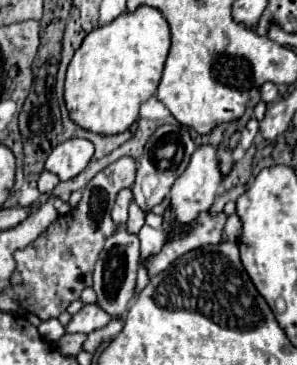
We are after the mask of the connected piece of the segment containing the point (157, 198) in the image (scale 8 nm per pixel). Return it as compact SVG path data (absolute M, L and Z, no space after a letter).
M165 124L165 126L155 130L155 134L145 144L145 156L141 156L139 162L137 162L137 180L133 184L135 202L145 214L151 212L153 206L161 204L161 200L165 196L169 196L173 182L185 172L193 152L195 152L195 144L193 144L189 130L185 126Z

